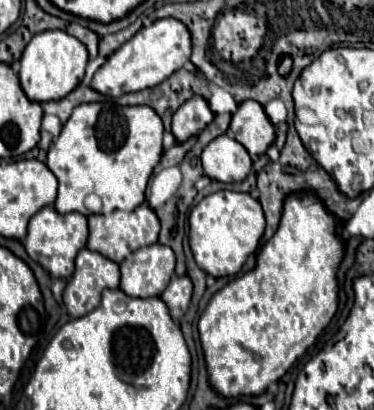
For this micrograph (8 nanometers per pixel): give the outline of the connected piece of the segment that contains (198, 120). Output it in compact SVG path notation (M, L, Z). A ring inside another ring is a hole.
M193 97L173 115L173 137L177 143L185 143L199 135L213 121L213 113L203 97Z

